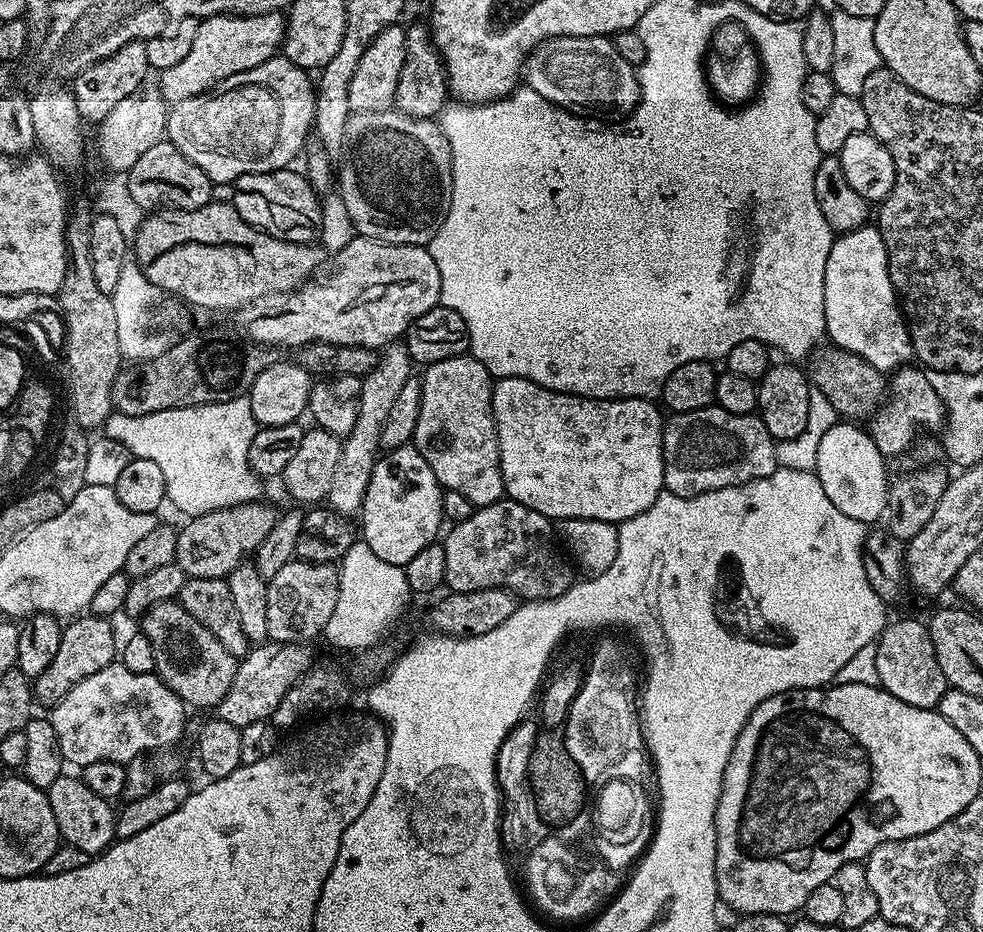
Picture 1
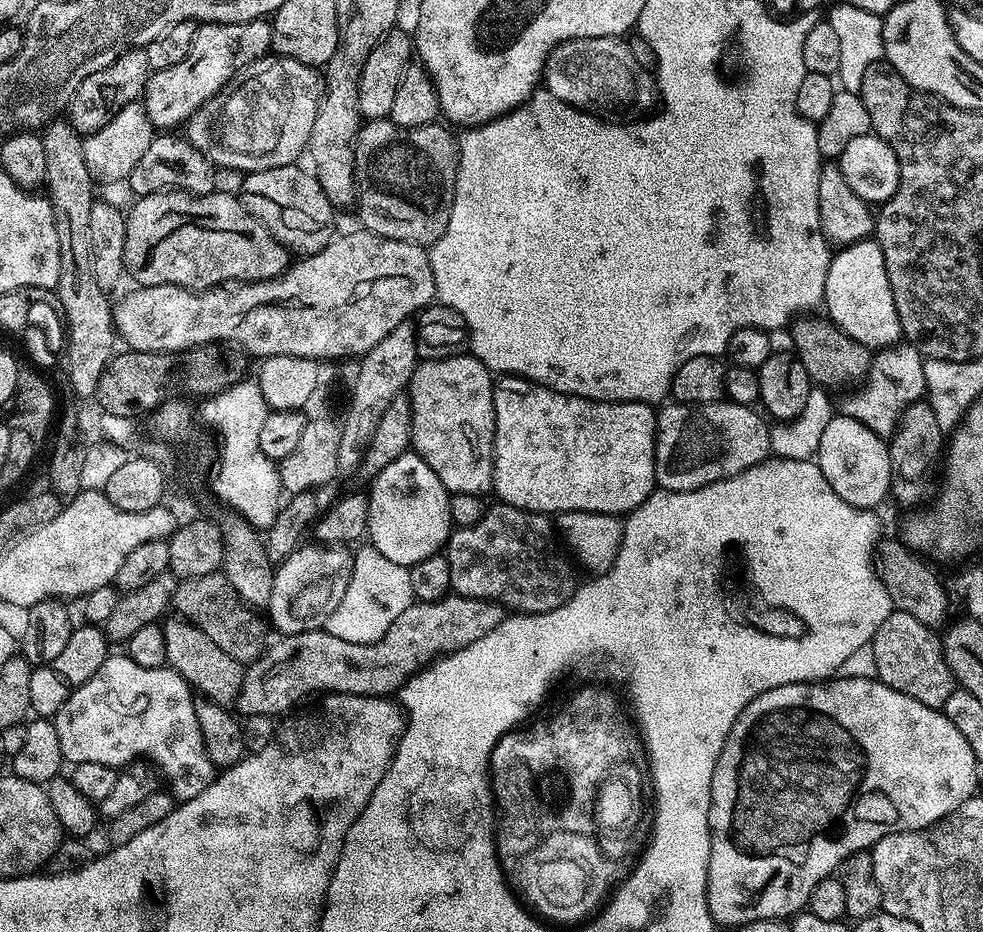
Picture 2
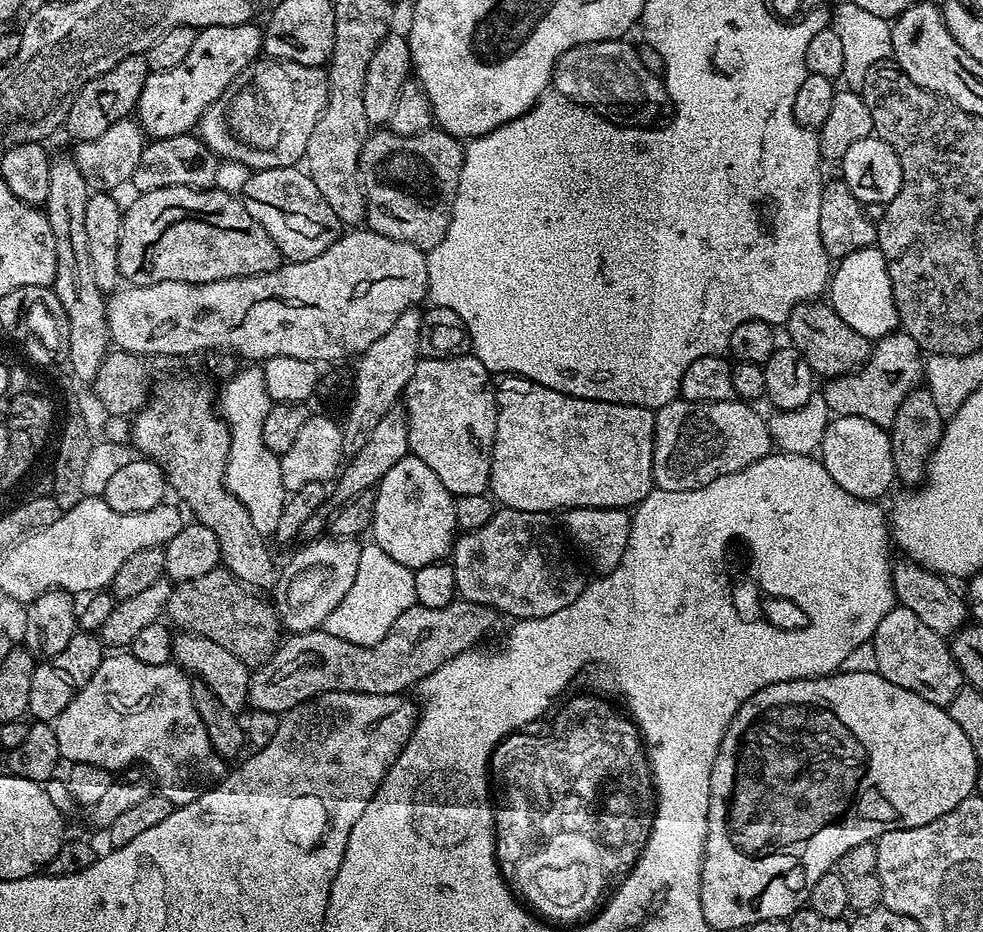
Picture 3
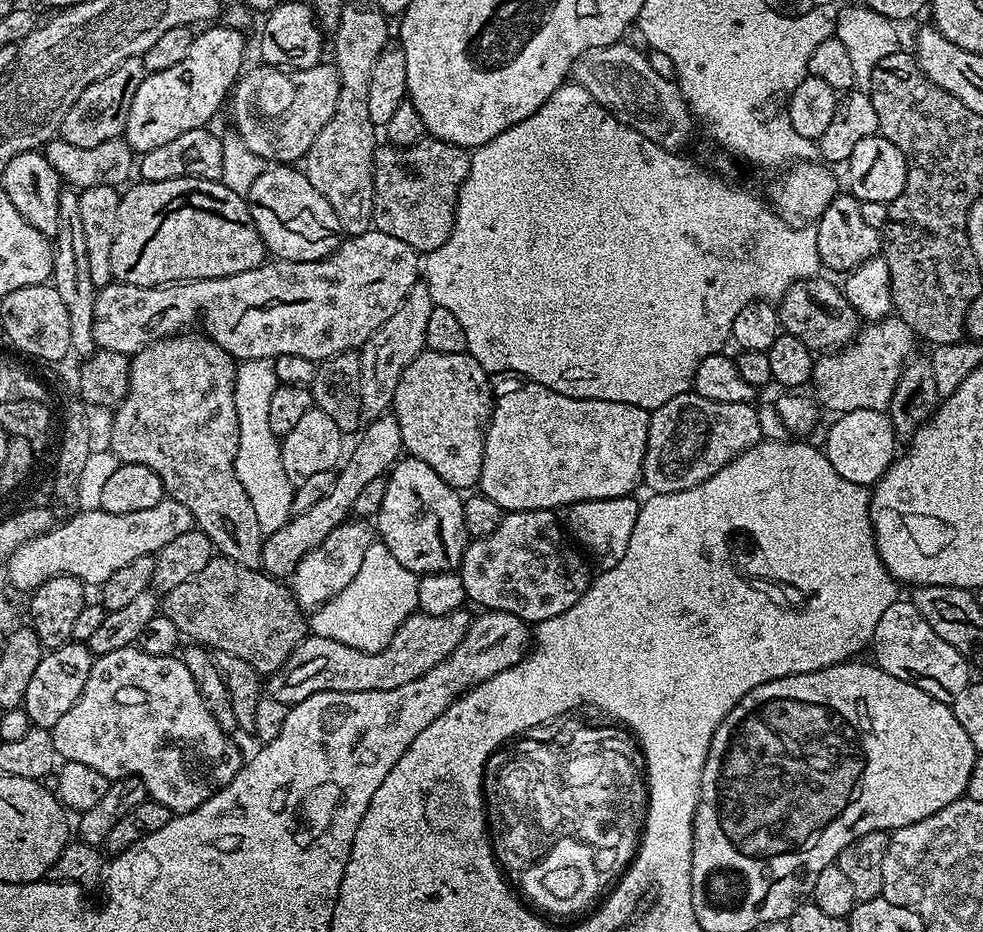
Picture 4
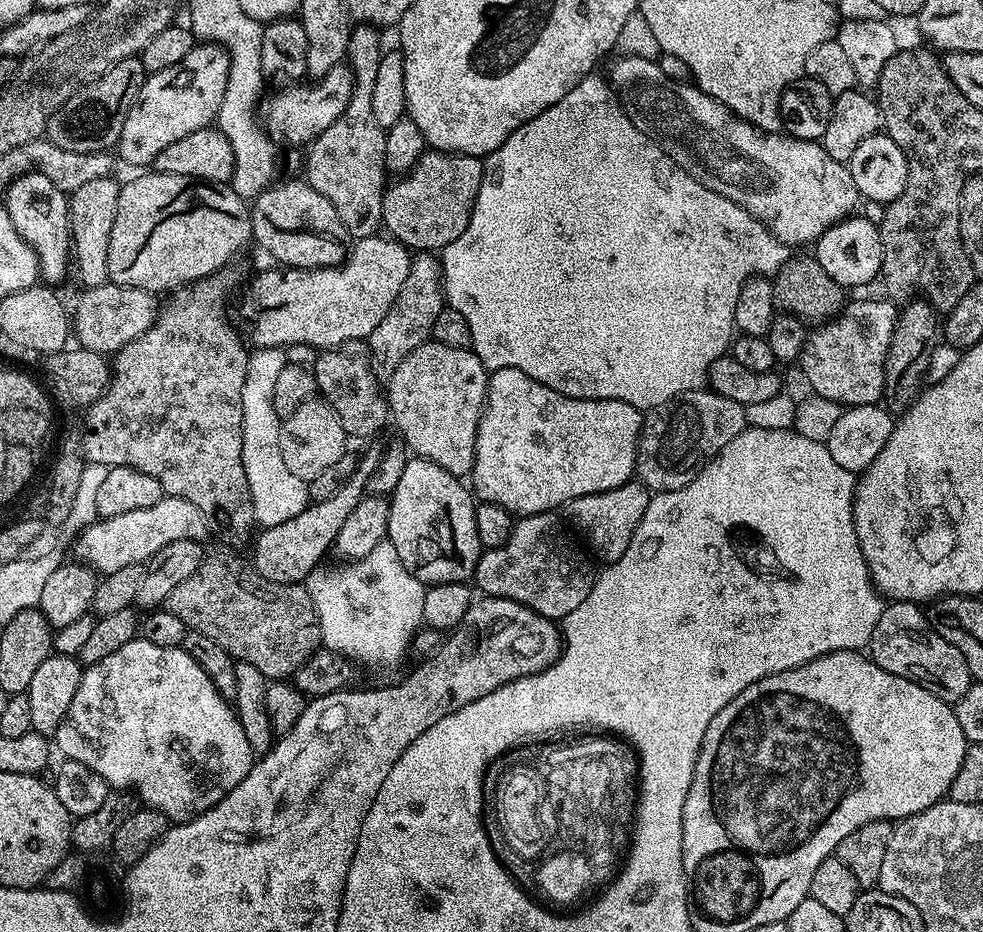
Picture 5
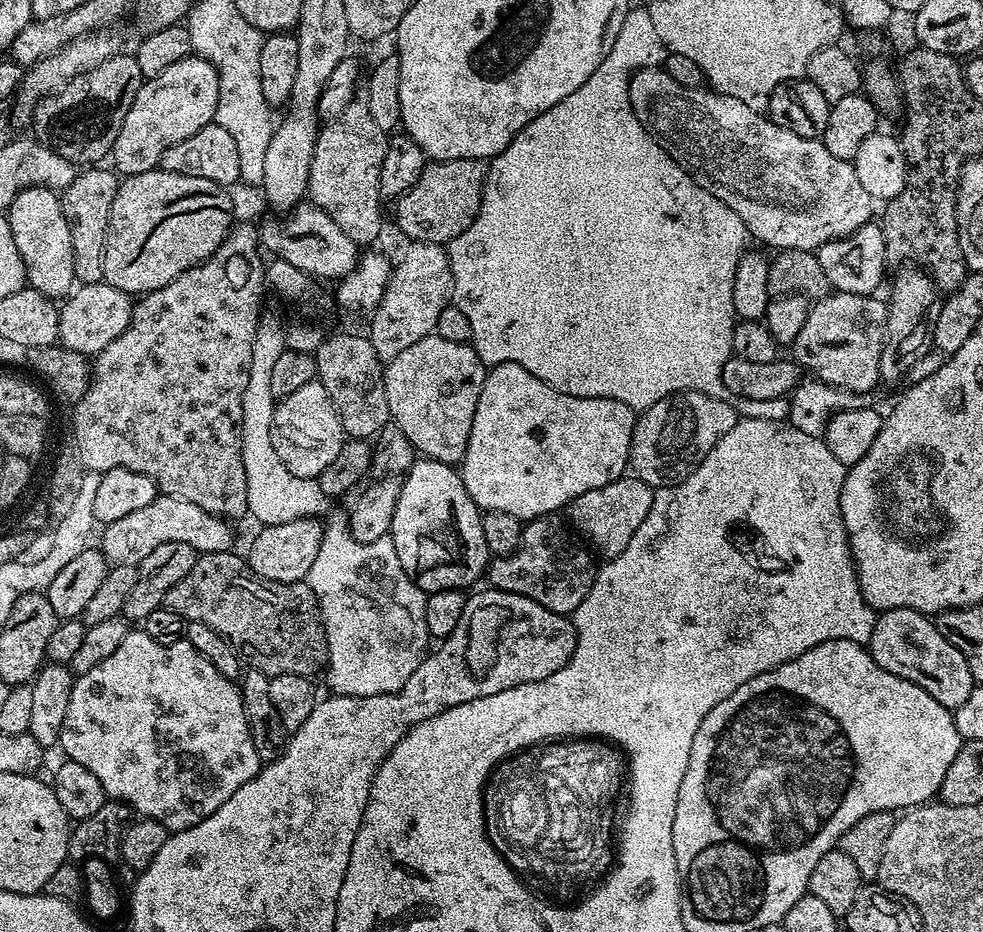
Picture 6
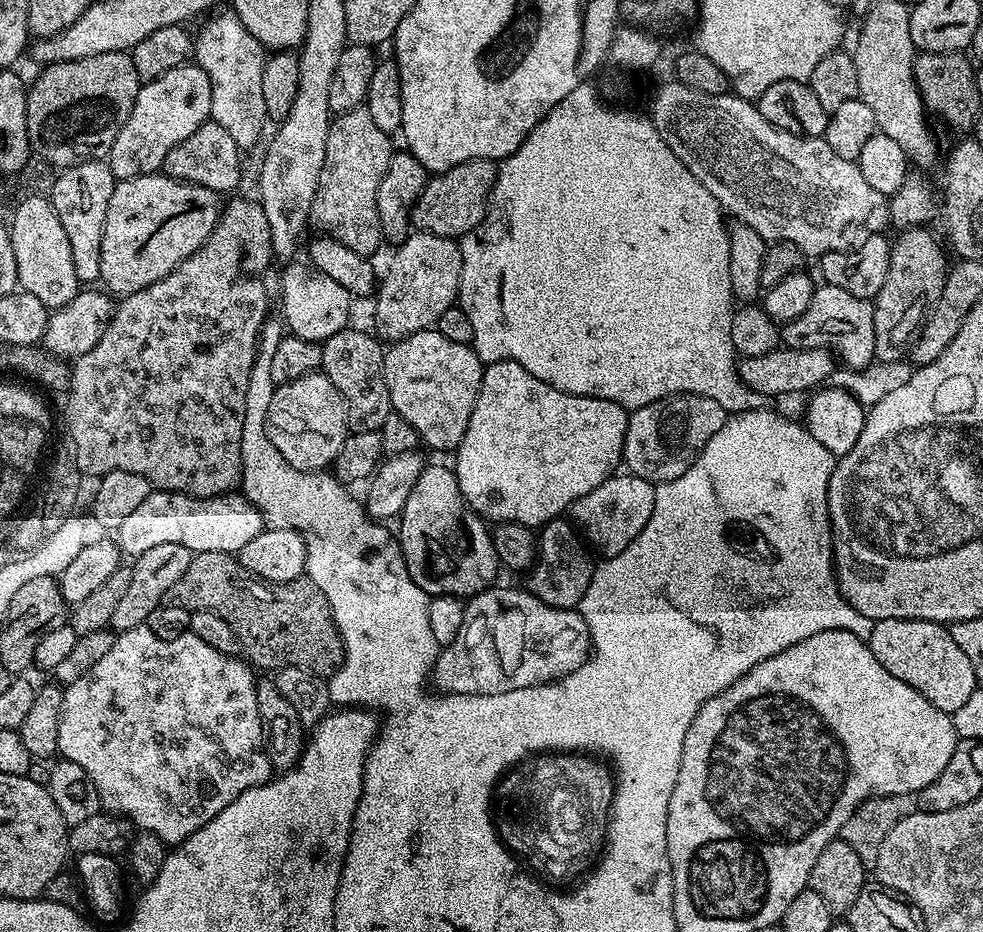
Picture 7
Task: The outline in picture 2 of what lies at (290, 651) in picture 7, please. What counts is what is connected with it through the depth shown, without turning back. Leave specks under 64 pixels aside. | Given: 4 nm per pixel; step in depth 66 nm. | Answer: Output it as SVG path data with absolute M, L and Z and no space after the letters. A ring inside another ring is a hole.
M223 571L181 579L176 585L172 608L180 611L177 613L183 619L198 626L206 638L213 640L222 650L226 650L226 654L230 654L230 658L239 660L241 664L247 666L260 655L260 624L252 617L255 616L253 609L241 600L234 586L230 586Z

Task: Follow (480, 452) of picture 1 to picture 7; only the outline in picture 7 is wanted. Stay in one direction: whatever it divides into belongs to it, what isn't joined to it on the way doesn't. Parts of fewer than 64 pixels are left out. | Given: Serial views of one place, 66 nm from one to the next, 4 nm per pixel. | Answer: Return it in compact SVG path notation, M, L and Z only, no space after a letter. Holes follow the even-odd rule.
M427 328L395 341L384 354L384 377L393 413L406 418L406 422L414 426L424 448L437 448L440 452L451 453L460 447L470 426L470 414L474 414L474 402L478 398L484 369L485 365L481 364L478 354L471 346L462 342L450 342L450 338L437 332L435 328Z

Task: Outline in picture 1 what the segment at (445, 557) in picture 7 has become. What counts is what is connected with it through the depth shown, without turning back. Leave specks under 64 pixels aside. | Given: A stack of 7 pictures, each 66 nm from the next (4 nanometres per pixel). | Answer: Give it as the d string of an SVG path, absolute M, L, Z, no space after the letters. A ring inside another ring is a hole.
M416 447L387 449L377 459L374 474L370 474L364 506L358 513L360 524L364 527L362 539L383 561L401 566L408 564L414 554L437 543L446 524L443 497L444 492L438 478L434 478L434 470L430 470L426 458L422 458Z

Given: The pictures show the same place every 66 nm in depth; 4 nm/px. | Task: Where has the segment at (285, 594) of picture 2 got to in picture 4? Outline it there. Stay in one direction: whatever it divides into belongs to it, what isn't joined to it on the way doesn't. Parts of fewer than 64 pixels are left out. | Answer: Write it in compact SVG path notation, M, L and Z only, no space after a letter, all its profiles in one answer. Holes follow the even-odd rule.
M349 518L339 524L298 566L290 577L290 591L293 600L304 610L317 610L328 600L334 599L340 591L346 590L354 576L366 565L369 549L374 544L374 528L367 519Z

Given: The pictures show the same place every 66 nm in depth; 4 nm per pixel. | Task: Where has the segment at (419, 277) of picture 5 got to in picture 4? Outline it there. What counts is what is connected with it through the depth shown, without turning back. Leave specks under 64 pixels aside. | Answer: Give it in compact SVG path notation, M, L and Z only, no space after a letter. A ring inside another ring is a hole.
M423 282L416 283L410 294L398 310L377 332L369 343L363 345L360 352L360 411L365 417L383 416L392 407L394 390L398 390L398 378L402 370L414 362L420 353L425 351L426 325L430 323L430 310L434 307L428 286Z

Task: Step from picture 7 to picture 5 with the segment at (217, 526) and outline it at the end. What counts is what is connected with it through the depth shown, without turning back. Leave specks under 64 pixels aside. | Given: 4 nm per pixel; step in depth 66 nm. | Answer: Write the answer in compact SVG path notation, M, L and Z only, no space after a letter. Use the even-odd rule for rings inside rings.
M165 495L154 506L146 506L146 510L133 510L127 514L118 514L118 518L97 518L90 527L79 533L79 559L89 568L100 574L114 570L122 570L122 566L134 566L151 561L153 556L162 550L162 546L170 546L170 542L179 540L205 539L210 525L194 506L194 502L186 502L186 498Z

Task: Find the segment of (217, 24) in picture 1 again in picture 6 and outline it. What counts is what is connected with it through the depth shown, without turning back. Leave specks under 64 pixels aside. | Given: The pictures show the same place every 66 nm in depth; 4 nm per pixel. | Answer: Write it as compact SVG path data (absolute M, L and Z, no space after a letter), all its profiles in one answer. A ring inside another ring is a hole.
M195 54L182 58L182 62L174 62L174 66L162 70L162 74L147 77L138 94L134 94L134 102L130 102L130 110L126 110L126 122L122 122L122 130L118 130L118 138L110 153L111 167L124 178L134 174L146 174L150 170L159 168L162 154L166 154L170 146L190 138L190 134L198 134L202 126L213 123L215 107L218 106L218 86L219 76L214 65Z

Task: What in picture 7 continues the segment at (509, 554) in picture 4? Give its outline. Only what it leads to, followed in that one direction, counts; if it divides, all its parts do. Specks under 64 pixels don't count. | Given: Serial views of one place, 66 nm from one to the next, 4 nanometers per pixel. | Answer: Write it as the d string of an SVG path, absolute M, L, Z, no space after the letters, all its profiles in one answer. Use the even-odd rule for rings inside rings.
M557 518L543 525L538 532L536 562L526 576L527 591L555 608L576 608L586 594L586 586L590 586L594 567L594 560L588 557L587 551L589 552L589 549L585 541L567 519Z

